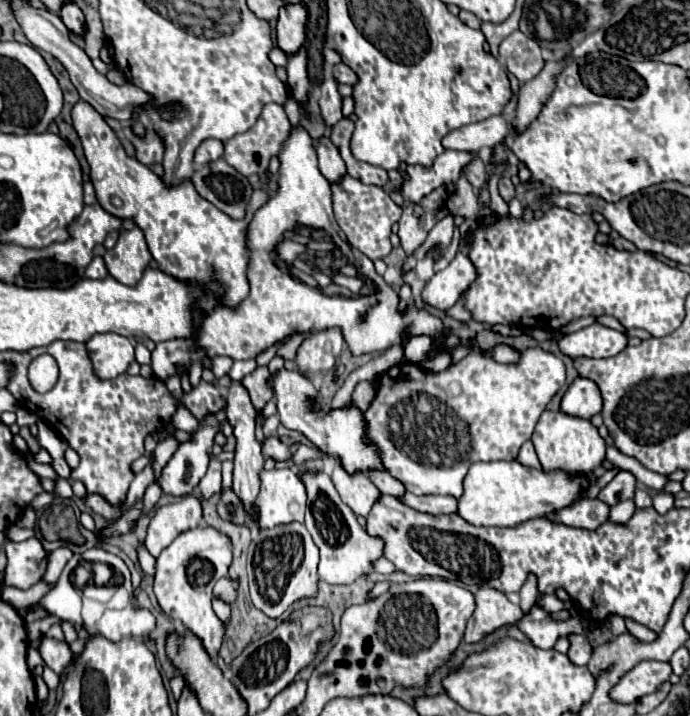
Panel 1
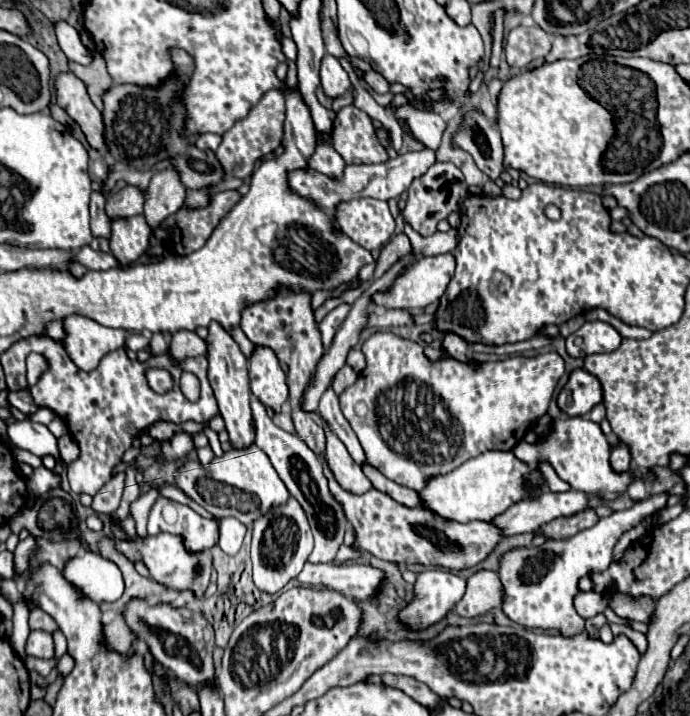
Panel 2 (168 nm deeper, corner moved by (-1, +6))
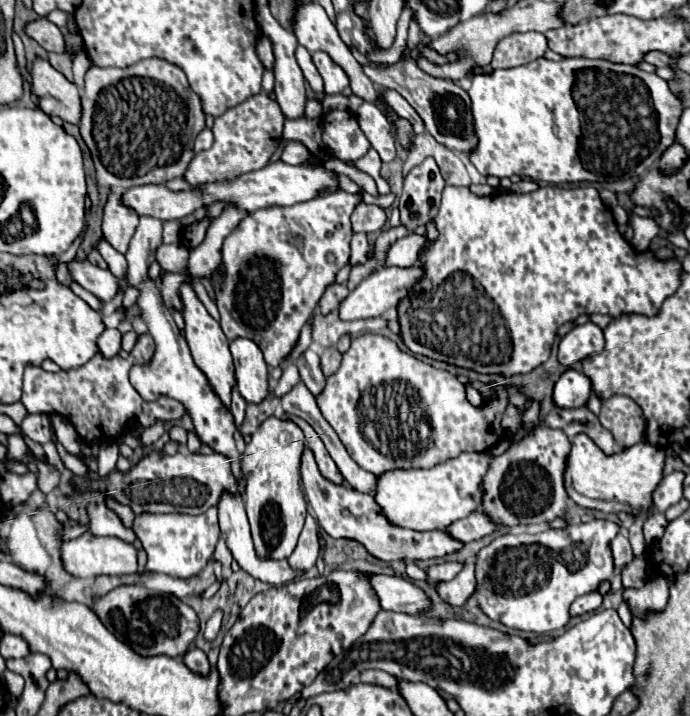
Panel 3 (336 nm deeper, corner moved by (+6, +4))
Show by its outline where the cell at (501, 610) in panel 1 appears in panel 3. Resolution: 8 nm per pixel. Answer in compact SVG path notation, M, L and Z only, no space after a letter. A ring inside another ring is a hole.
M466 562L464 568L458 572L456 578L448 580L448 582L440 582L436 584L436 590L440 594L442 600L446 600L452 606L462 606L472 592L476 590L476 578L474 578L474 562Z

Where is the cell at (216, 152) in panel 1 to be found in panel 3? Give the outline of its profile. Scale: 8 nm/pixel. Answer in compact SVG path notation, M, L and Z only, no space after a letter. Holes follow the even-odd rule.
M206 128L206 130L202 130L202 132L196 136L196 142L194 142L194 152L208 150L210 146L212 146L212 132Z

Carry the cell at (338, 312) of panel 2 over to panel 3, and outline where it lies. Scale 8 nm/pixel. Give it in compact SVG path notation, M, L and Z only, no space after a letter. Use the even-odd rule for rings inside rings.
M332 282L332 284L324 290L324 294L322 294L322 298L320 298L320 308L322 308L322 312L328 314L330 310L336 310L338 304L340 304L346 296L348 296L348 288L346 288L344 284Z

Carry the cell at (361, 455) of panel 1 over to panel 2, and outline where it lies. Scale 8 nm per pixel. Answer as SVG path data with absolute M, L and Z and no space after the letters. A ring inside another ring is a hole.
M255 348L249 360L251 392L273 412L281 412L281 406L289 400L287 374L283 372L275 352L269 348Z

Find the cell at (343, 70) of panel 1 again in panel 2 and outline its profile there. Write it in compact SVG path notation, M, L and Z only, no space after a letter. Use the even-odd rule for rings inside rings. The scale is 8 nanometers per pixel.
M373 70L369 72L363 72L363 80L367 82L367 86L375 92L375 94L385 94L389 90L389 84L385 82L385 78Z

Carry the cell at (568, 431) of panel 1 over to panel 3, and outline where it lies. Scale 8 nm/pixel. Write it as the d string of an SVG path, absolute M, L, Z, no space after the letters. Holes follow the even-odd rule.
M578 434L572 438L572 450L566 466L566 490L568 496L584 506L594 508L606 514L626 512L632 518L630 524L630 544L634 556L640 556L646 550L646 542L642 536L642 524L652 514L652 494L660 480L664 478L664 450L656 448L648 442L638 442L630 448L624 448L612 456L604 454L588 436Z

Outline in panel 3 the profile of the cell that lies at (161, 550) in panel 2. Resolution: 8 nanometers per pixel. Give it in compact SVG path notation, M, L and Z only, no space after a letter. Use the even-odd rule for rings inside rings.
M84 532L76 540L62 542L60 556L62 556L64 570L74 578L96 578L102 574L106 574L106 576L128 576L138 571L137 550L134 550L132 544L126 544L124 540L116 540L116 538L92 536L90 532Z

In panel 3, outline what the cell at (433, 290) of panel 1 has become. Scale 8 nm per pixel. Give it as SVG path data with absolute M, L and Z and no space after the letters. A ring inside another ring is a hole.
M382 266L376 272L368 274L338 306L338 316L340 320L360 320L360 318L374 318L382 316L388 308L396 308L398 302L406 296L406 292L424 276L422 268L412 266L412 268L388 268Z

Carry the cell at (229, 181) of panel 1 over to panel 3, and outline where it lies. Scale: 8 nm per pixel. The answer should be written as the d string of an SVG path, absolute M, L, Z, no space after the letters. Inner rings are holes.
M148 58L140 60L128 68L100 68L90 66L84 74L84 94L80 134L92 154L98 184L106 188L128 190L142 184L164 184L166 180L180 178L194 158L194 138L206 128L206 116L200 106L200 98L188 86L186 74L164 60Z

